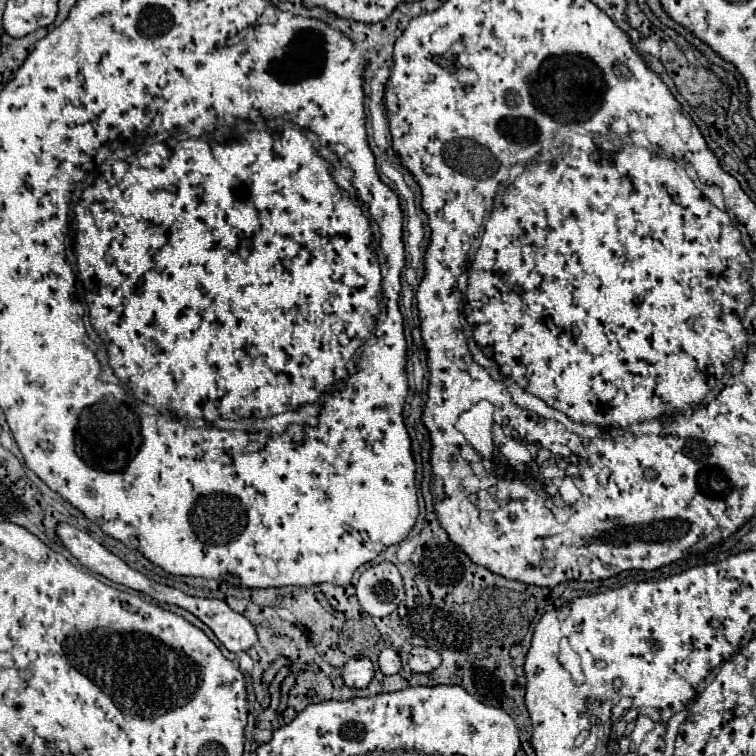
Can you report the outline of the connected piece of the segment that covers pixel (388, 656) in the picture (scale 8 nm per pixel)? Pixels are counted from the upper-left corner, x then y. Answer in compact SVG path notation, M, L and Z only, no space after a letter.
M383 650L379 654L379 668L383 674L397 674L401 670L401 658L395 650Z

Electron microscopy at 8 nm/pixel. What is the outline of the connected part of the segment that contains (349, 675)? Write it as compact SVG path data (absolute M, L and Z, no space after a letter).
M349 658L341 668L341 676L345 686L349 688L365 688L373 678L373 662L369 658Z

